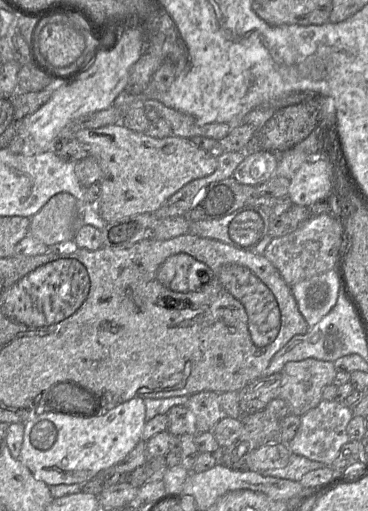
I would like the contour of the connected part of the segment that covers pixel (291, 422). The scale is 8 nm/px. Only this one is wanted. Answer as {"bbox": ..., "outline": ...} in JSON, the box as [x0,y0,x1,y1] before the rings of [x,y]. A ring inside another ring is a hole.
{"bbox":[280,399,352,466],"outline":[[[322,399],[315,408],[301,417],[289,414],[281,419],[280,441],[288,444],[294,454],[320,462],[325,466],[332,466],[341,448],[350,441],[347,425],[352,418],[352,410],[343,403]]]}

